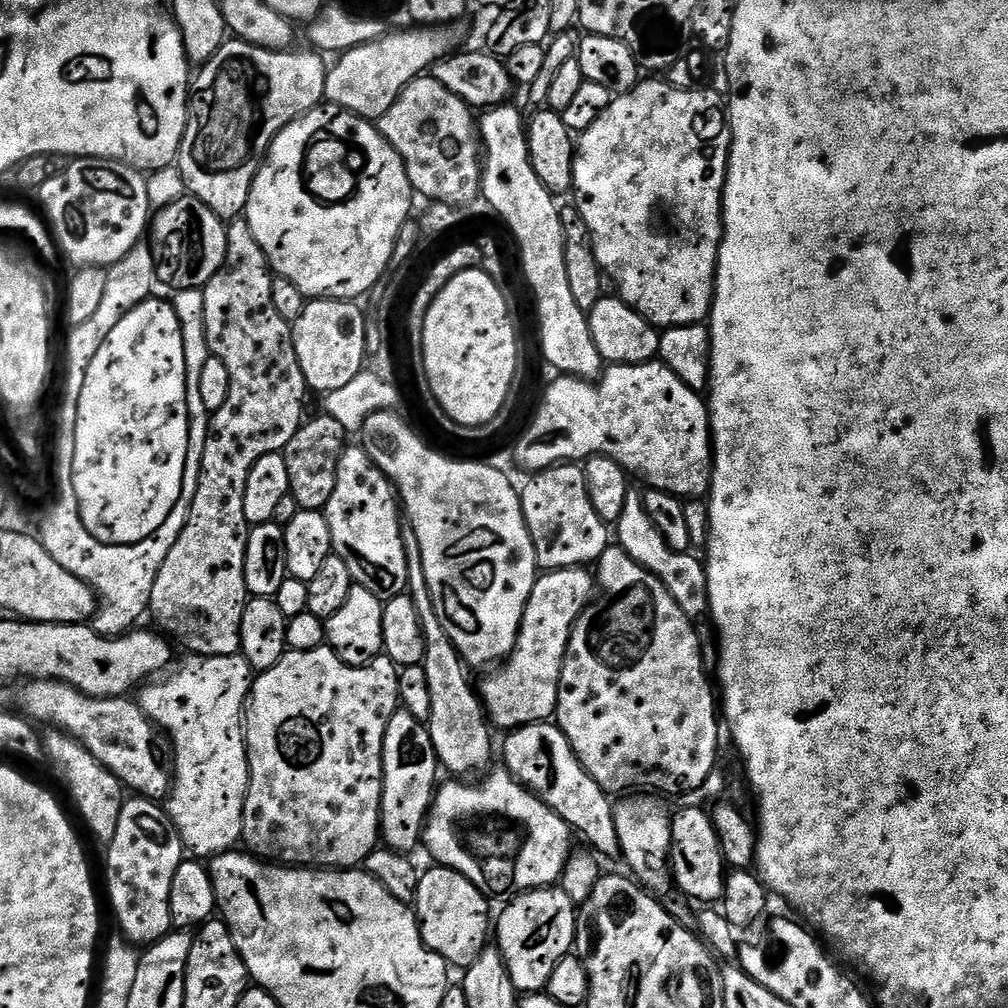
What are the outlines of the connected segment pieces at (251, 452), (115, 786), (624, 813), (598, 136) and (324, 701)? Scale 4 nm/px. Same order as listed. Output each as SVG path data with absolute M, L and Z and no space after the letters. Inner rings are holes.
M244 218L231 221L227 230L224 265L202 291L208 350L211 355L222 358L226 365L226 371L230 373L230 394L226 394L226 402L222 402L220 409L211 413L200 477L188 511L188 521L184 523L182 534L178 534L174 546L170 546L170 554L166 554L166 562L158 570L150 596L150 616L161 624L159 627L173 641L181 640L189 648L189 653L198 656L234 656L240 651L242 614L250 599L244 573L250 531L246 518L246 482L250 478L250 470L254 470L259 460L275 452L283 453L290 438L294 438L306 416L304 392L309 391L302 366L298 366L292 324L274 310L274 273L268 267L262 246L258 246L258 238L254 238L254 230L250 230Z
M59 730L49 731L44 738L45 753L61 766L83 818L101 843L107 844L114 838L118 817L126 799L125 789L112 772L107 771L92 754L77 740Z
M648 792L626 794L613 805L621 857L625 859L638 884L654 894L671 889L672 812L659 795Z
M664 78L648 79L652 80L641 79L629 92L619 93L612 99L610 106L602 110L598 122L579 133L575 141L572 192L577 210L582 218L586 218L594 254L602 271L610 274L617 283L619 299L645 316L657 329L663 330L707 321L712 311L712 296L716 293L716 263L720 257L720 242L724 239L724 183L728 173L728 149L732 147L732 130L728 127L725 101L722 96L720 100L718 93L699 92L695 86L677 87Z
M330 647L314 650L291 650L284 653L278 666L259 673L253 679L248 701L244 703L244 741L248 747L248 793L244 803L243 843L248 843L247 851L265 861L281 866L319 866L324 870L356 870L363 865L364 859L381 843L380 803L384 789L384 739L390 718L401 707L399 688L400 669L389 656L381 654L373 664L359 668L350 666L334 654Z

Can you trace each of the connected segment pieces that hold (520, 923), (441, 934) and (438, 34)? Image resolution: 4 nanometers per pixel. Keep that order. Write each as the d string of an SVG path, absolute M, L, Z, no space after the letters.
M535 888L532 892L521 892L509 899L508 904L494 920L494 940L500 949L502 958L508 967L510 978L514 982L517 993L540 994L550 982L550 974L554 974L554 966L562 962L564 956L573 951L576 942L576 913L578 906L559 888Z
M432 866L418 882L414 911L428 951L436 952L453 969L466 970L490 944L489 897L452 868Z
M453 22L443 26L416 26L413 32L392 32L370 41L368 44L359 44L356 48L343 53L336 65L328 68L328 77L324 87L324 100L329 104L334 104L338 108L345 108L347 112L353 112L356 116L361 116L364 120L379 122L394 106L394 102L402 94L402 90L411 80L419 80L445 56L451 56L461 47L460 44L467 34L468 28L464 22Z

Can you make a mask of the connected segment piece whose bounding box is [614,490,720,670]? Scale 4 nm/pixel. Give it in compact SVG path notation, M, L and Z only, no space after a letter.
M638 490L629 491L626 498L626 506L622 506L622 518L618 518L614 525L614 536L618 539L618 546L634 558L647 572L652 572L666 586L670 598L678 602L682 614L696 628L696 633L700 636L700 653L705 669L712 670L720 663L720 650L718 647L718 637L714 631L714 625L710 619L710 586L708 585L708 569L705 561L700 560L691 551L679 552L674 550L662 538L662 533L654 522L650 522L650 514L646 514L644 505L644 492Z

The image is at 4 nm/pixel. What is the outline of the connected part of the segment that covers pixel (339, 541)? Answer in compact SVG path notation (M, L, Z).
M363 446L345 447L338 462L334 494L330 494L330 502L322 511L330 526L333 553L340 556L342 562L346 562L346 570L350 570L353 581L366 586L370 594L385 602L405 595L408 587L408 555L404 549L405 533L400 533L402 512L398 507L398 497L392 482L384 477L382 470L378 470L378 466L368 457L368 451Z

